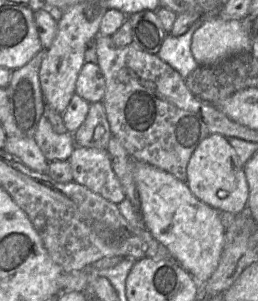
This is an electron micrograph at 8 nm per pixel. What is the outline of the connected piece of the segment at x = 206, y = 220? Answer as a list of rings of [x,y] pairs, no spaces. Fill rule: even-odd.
[[[134,162],[135,184],[140,197],[143,224],[199,283],[205,283],[216,270],[223,250],[225,227],[220,212],[197,199],[185,182],[144,162]]]

